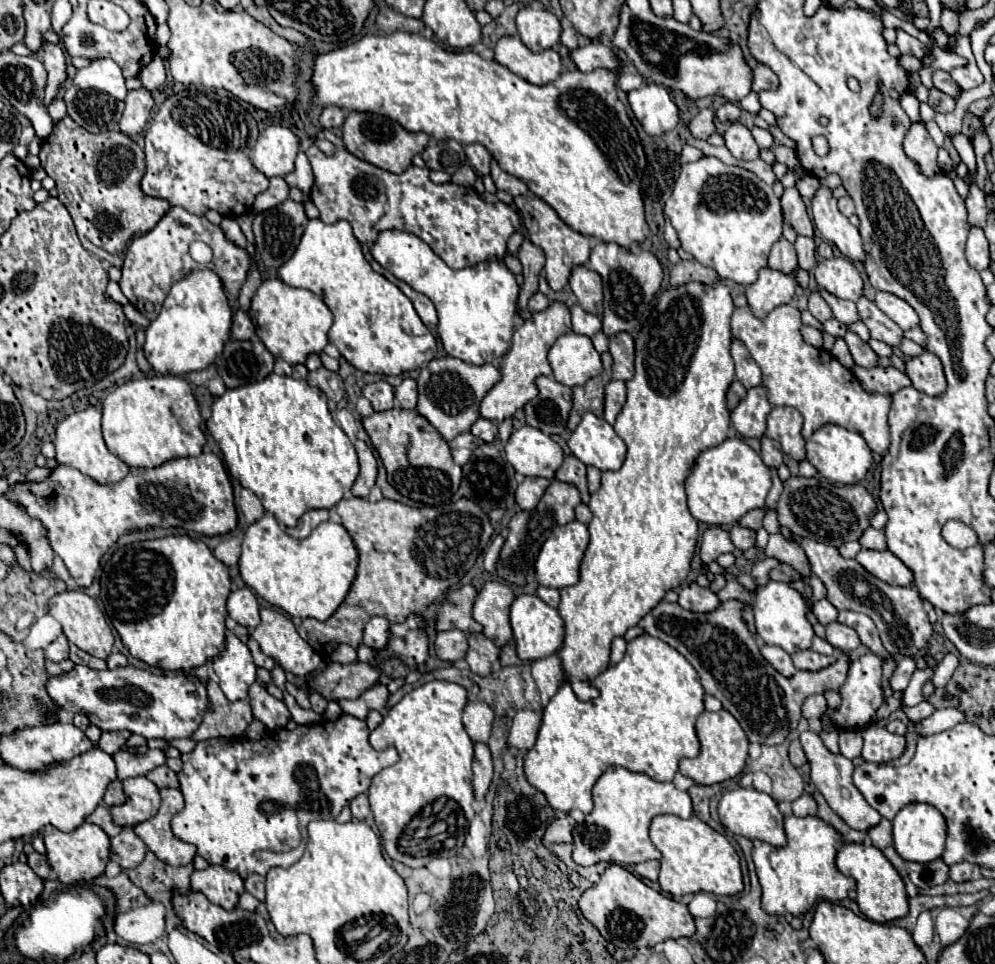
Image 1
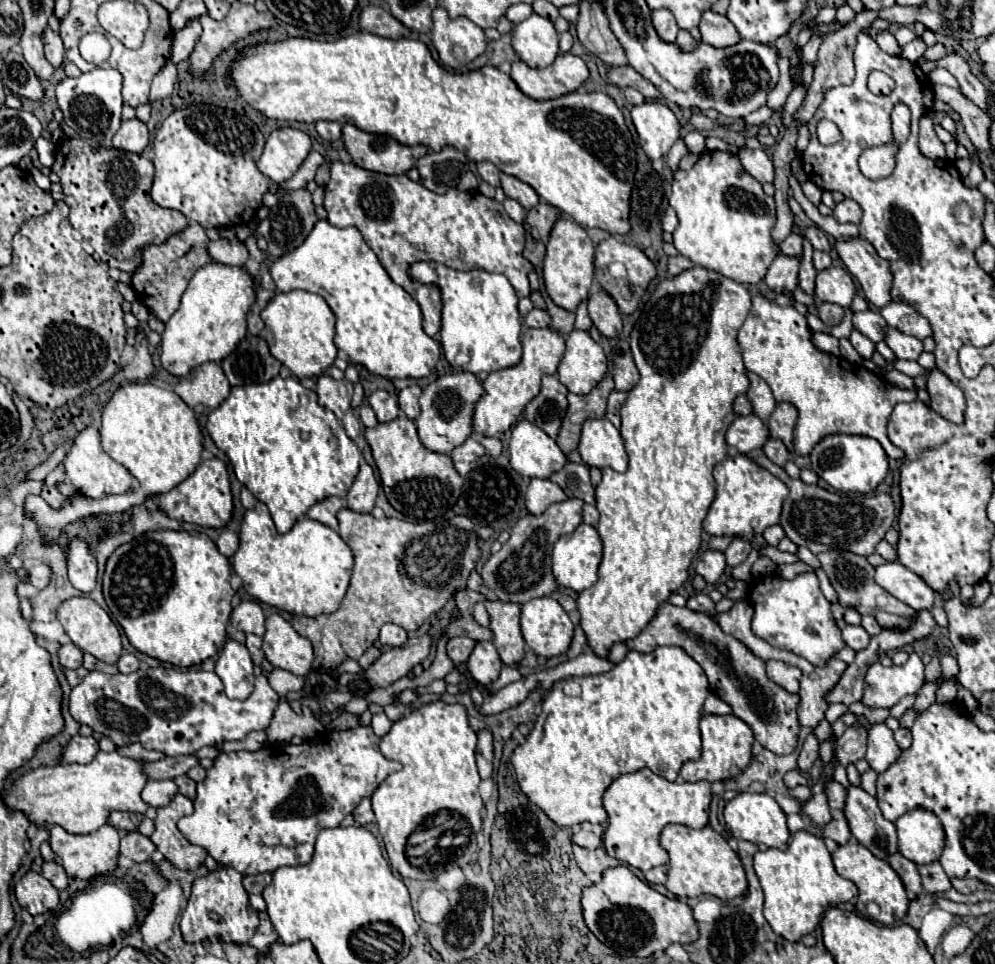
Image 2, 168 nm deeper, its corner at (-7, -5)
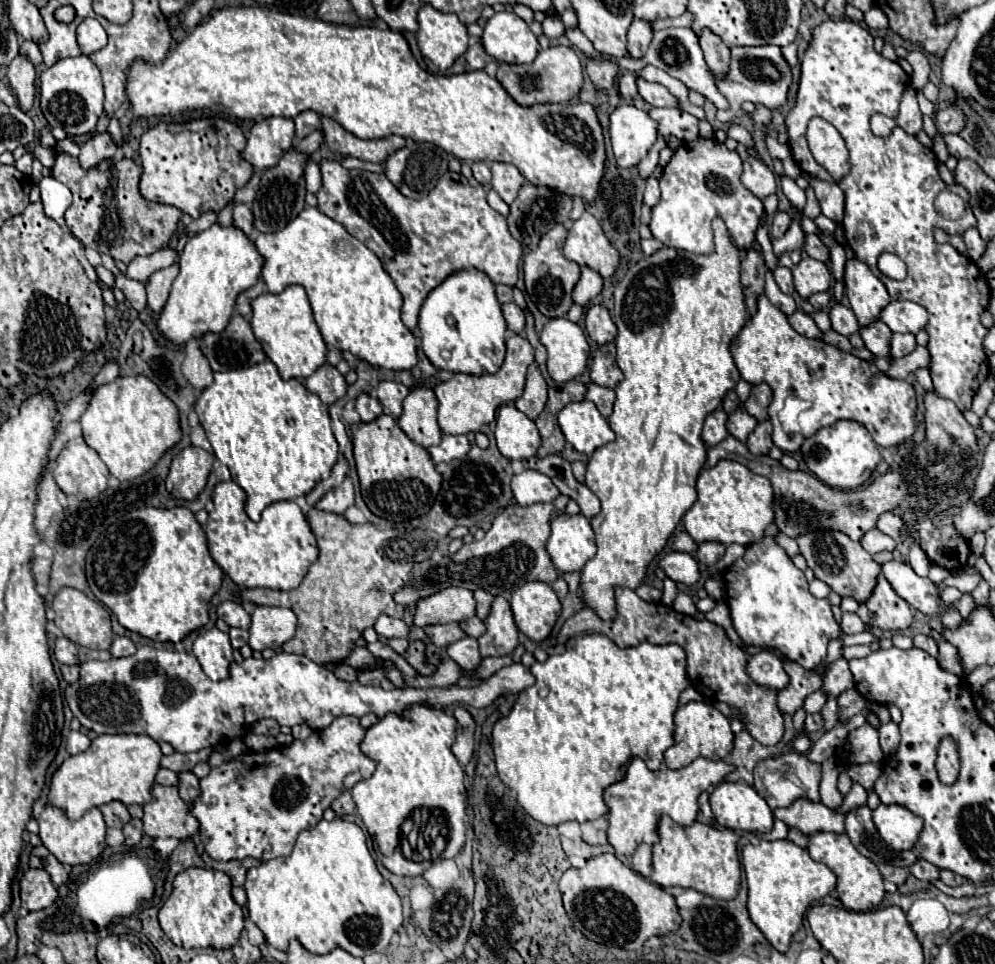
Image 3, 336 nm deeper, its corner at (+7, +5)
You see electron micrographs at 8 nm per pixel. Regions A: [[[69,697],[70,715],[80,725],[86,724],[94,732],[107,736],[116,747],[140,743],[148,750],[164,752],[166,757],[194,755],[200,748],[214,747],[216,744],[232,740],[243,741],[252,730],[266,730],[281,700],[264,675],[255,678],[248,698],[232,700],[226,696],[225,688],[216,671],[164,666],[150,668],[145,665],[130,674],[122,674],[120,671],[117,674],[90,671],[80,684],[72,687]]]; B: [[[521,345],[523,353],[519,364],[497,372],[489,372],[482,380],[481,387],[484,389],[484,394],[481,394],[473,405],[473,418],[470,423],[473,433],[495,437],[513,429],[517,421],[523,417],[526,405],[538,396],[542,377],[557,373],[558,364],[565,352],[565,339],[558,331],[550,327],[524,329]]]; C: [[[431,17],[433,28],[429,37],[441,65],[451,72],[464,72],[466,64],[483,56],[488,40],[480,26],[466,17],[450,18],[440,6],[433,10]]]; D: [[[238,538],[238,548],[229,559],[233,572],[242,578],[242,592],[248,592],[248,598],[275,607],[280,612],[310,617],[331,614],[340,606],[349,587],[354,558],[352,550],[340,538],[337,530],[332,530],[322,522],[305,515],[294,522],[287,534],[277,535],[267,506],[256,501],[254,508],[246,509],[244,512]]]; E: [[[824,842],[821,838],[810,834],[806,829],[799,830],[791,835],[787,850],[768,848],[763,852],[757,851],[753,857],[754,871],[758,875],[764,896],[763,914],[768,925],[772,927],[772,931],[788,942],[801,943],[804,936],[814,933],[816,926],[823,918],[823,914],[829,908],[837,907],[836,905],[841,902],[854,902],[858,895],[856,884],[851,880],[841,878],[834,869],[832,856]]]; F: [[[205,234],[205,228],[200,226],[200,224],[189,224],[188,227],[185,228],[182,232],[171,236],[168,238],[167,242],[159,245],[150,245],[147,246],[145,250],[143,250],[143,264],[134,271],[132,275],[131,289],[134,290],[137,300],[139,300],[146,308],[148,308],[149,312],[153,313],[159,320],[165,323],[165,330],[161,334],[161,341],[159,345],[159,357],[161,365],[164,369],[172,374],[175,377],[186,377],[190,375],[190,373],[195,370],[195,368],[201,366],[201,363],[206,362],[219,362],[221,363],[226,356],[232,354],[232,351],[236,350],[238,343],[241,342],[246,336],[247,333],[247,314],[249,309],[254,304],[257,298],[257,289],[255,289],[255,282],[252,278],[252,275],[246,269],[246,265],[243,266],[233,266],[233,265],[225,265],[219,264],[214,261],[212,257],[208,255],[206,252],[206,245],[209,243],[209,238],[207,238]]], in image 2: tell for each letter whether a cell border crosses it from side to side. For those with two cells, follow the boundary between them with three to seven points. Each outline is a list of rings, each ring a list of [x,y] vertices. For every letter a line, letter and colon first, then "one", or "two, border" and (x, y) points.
A: one
B: one
C: one
D: one
E: one
F: two, border (215, 261), (205, 262), (190, 277), (181, 295), (179, 304), (165, 323)

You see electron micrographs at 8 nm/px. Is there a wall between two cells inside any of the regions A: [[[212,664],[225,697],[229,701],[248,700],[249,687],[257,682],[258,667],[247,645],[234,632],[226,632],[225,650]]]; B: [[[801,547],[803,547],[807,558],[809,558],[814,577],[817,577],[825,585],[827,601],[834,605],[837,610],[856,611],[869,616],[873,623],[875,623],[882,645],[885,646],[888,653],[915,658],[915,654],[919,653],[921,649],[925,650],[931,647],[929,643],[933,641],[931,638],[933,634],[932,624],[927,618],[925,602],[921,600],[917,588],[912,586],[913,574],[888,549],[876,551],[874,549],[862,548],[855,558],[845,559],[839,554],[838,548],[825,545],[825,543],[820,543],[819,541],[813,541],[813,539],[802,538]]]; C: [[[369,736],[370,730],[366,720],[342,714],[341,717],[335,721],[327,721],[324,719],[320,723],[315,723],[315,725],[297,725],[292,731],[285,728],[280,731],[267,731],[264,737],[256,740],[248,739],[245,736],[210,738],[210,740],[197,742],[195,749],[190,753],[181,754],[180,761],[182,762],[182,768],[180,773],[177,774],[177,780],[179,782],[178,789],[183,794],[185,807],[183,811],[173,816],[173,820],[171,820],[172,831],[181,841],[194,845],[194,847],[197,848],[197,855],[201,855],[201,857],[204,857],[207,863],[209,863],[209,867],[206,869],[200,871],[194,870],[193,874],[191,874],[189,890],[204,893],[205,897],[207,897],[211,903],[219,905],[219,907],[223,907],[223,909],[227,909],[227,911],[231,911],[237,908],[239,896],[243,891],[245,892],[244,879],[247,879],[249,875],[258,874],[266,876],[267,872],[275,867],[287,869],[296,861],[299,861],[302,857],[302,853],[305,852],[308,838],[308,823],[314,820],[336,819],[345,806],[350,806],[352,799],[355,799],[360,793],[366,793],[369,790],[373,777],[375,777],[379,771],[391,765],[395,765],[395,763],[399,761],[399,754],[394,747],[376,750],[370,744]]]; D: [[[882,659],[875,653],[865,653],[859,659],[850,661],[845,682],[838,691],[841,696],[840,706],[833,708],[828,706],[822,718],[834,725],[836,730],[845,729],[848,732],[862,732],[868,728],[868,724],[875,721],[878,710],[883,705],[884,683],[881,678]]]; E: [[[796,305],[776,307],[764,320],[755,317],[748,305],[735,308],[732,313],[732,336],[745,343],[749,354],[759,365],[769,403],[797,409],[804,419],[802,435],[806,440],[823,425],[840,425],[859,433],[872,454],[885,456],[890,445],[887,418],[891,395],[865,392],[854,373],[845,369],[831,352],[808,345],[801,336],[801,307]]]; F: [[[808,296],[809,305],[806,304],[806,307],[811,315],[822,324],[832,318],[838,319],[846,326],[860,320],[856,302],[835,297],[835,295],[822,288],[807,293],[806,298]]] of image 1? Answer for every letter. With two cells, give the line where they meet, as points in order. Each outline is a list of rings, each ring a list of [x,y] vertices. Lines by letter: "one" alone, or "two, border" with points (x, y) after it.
A: one
B: two, border (853, 558), (869, 572), (890, 584), (911, 586)
C: two, border (209, 866), (211, 864), (224, 866), (236, 872), (243, 879)
D: one
E: one
F: two, border (818, 291), (818, 294), (826, 302), (834, 317)

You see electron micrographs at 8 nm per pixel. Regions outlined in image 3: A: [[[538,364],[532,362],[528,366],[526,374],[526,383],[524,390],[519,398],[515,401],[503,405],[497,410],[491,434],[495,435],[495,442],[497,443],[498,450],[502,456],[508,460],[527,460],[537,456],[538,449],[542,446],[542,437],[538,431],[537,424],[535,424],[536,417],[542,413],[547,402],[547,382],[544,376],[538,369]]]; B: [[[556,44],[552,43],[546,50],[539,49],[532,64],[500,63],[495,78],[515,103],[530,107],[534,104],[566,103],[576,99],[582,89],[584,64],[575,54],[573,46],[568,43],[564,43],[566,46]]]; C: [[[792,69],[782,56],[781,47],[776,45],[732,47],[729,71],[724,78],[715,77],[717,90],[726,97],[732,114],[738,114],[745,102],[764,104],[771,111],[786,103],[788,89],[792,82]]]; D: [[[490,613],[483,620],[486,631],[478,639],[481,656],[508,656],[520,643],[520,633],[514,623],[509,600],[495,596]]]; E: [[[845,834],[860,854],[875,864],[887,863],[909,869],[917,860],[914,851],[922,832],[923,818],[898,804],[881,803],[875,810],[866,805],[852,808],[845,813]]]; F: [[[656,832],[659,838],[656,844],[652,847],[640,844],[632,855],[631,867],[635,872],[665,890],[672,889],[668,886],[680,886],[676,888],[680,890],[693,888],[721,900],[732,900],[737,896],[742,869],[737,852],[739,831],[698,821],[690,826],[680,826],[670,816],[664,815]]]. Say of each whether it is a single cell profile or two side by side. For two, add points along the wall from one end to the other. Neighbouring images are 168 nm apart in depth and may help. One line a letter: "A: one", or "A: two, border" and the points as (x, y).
A: two, border (511, 402), (523, 412), (534, 421)
B: one
C: one
D: one
E: two, border (873, 810), (871, 817), (878, 835), (894, 850), (913, 850)
F: two, border (652, 847), (652, 871), (649, 878)

